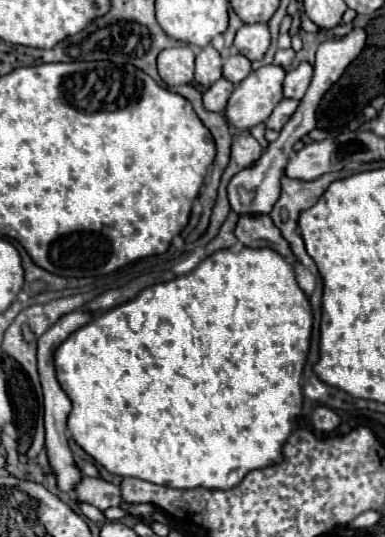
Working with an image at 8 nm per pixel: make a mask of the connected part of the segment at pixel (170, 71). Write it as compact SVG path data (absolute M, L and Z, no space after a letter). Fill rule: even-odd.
M190 46L168 48L158 54L158 72L168 86L190 84L194 80L194 52Z

